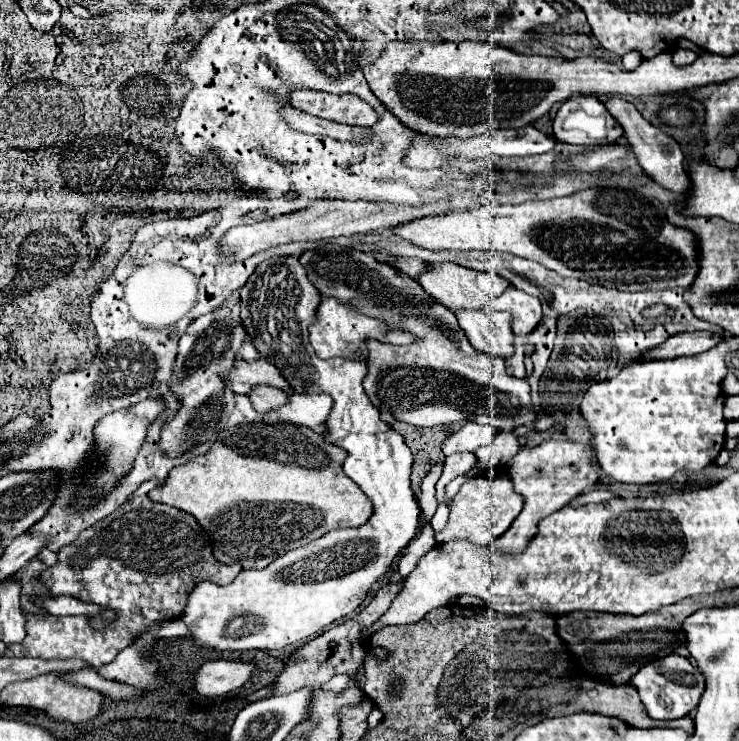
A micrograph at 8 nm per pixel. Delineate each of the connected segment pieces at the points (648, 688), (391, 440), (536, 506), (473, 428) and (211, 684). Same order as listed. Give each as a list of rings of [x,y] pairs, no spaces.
[[[671,653],[671,655],[665,655],[661,659],[649,661],[649,663],[655,663],[655,665],[643,665],[631,677],[631,683],[637,687],[647,713],[653,719],[679,719],[679,717],[689,715],[695,709],[695,705],[699,703],[699,697],[705,689],[701,671],[697,667],[693,667],[687,657],[683,657],[679,653]]]
[[[277,255],[263,261],[241,287],[241,321],[247,339],[261,357],[265,355],[269,363],[279,367],[279,373],[291,383],[291,391],[325,393],[333,399],[323,437],[347,451],[343,469],[373,503],[373,515],[357,529],[329,531],[305,547],[287,551],[261,571],[241,571],[225,587],[211,581],[195,585],[179,619],[187,625],[187,637],[197,647],[215,651],[283,649],[313,637],[333,621],[353,615],[371,585],[385,575],[391,561],[417,533],[421,511],[409,483],[411,451],[403,443],[403,435],[383,423],[367,399],[361,385],[367,373],[365,361],[319,359],[311,351],[309,325],[315,321],[319,299],[321,295],[307,279],[299,259]]]
[[[567,439],[545,441],[543,445],[521,449],[517,455],[513,455],[511,461],[507,463],[507,475],[515,491],[523,495],[523,511],[517,515],[517,519],[511,523],[505,535],[497,537],[491,543],[491,547],[497,553],[499,551],[507,551],[507,553],[523,551],[531,535],[537,533],[537,523],[541,519],[555,513],[559,507],[567,505],[573,497],[581,495],[589,485],[593,485],[601,477],[601,471],[593,465],[591,457],[593,457],[591,445],[581,445],[581,443],[573,443]]]
[[[465,423],[457,433],[453,433],[445,443],[443,443],[443,453],[451,455],[457,451],[477,451],[483,445],[489,445],[495,439],[497,431],[489,425],[479,425],[479,423]]]
[[[209,661],[195,673],[195,689],[201,695],[225,695],[249,681],[253,667],[241,661]]]

